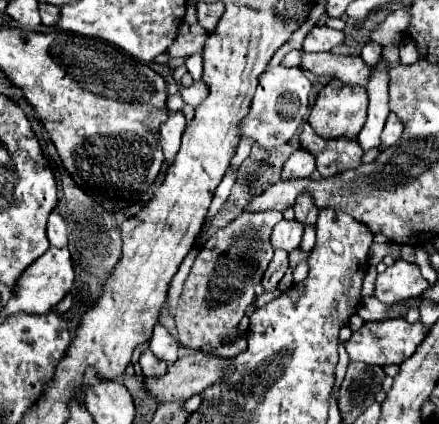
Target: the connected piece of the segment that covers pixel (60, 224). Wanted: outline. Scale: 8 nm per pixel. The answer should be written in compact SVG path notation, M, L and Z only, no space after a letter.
M52 213L48 217L46 223L46 237L50 241L50 245L54 247L66 247L68 245L68 237L66 237L66 223L58 213Z

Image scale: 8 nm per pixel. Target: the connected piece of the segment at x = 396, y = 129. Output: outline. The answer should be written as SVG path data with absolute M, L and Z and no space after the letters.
M390 113L388 121L386 121L386 127L384 127L384 131L382 131L382 147L394 145L394 143L400 139L402 129L404 129L404 125L402 125L402 121L396 117L396 113Z

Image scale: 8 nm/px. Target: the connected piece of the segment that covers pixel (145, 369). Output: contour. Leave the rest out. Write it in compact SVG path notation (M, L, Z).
M148 347L140 355L140 367L144 377L160 377L166 373L166 363L160 361Z

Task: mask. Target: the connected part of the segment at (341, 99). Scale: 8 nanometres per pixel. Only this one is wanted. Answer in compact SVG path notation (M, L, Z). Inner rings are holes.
M332 79L330 83L326 83L320 89L320 93L312 105L308 123L316 131L316 135L320 135L322 139L338 139L338 137L356 139L356 135L360 133L360 129L364 127L364 121L366 121L366 107L368 107L366 89L348 87L336 79Z

